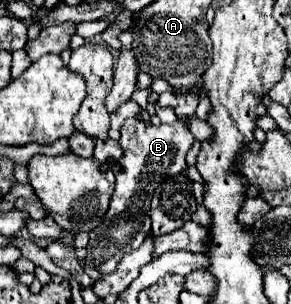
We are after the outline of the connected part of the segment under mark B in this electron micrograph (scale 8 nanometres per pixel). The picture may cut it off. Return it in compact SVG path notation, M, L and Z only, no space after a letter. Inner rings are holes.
M178 117L172 125L158 125L144 123L140 119L126 119L122 125L120 135L120 147L124 155L114 163L114 175L116 175L116 189L110 201L110 209L104 215L102 225L90 231L90 243L88 243L88 265L98 269L102 275L114 273L120 259L138 249L150 233L150 201L156 185L170 175L184 173L186 169L186 153L194 145L194 135L188 129L190 117Z

